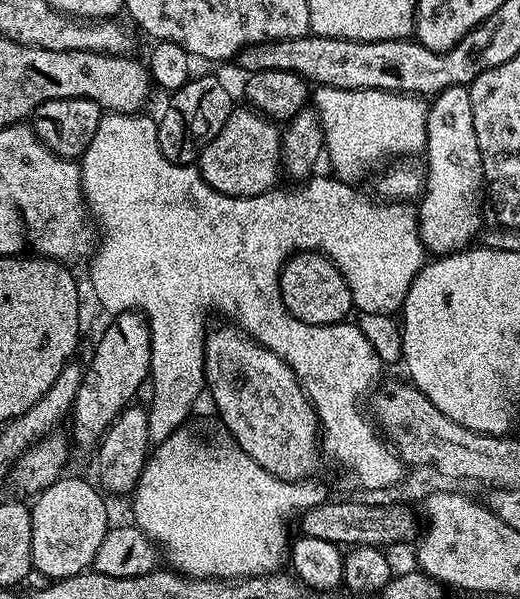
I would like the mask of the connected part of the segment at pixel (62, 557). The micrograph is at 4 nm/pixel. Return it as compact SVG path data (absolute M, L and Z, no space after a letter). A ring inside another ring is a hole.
M64 474L38 493L34 497L35 504L30 505L33 526L31 566L34 571L45 574L48 581L73 578L73 574L81 574L94 565L97 549L101 547L101 541L105 538L109 521L107 521L107 504L103 501L104 493L94 483L92 484L79 476Z

